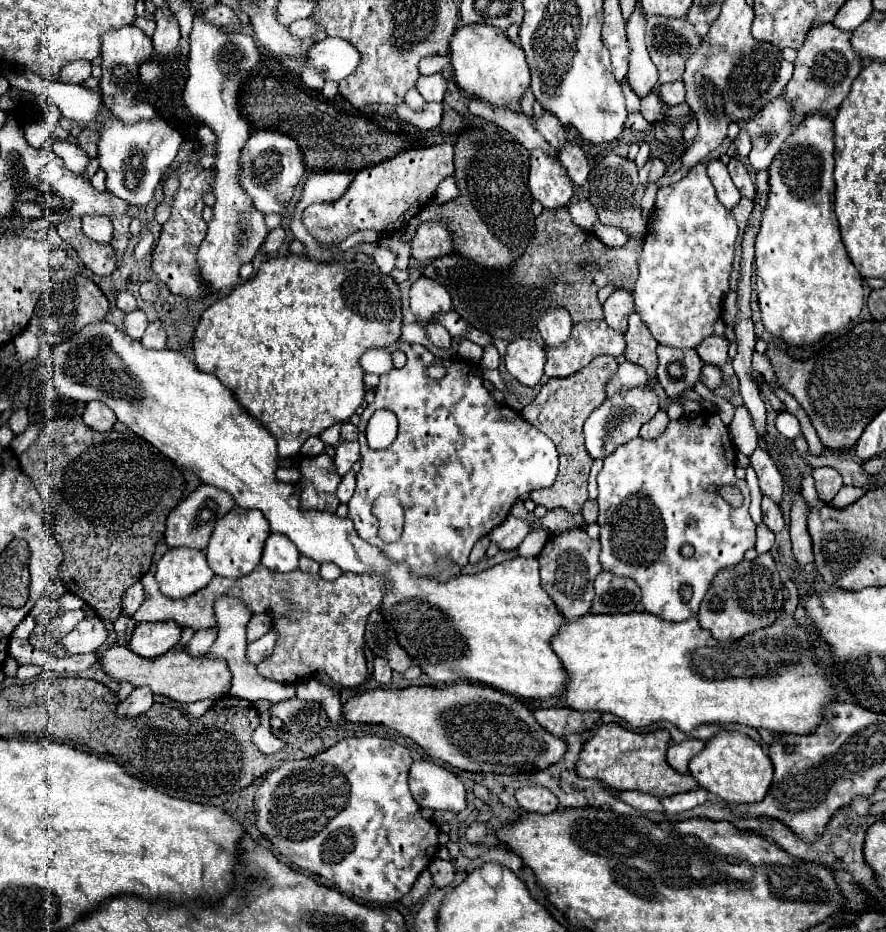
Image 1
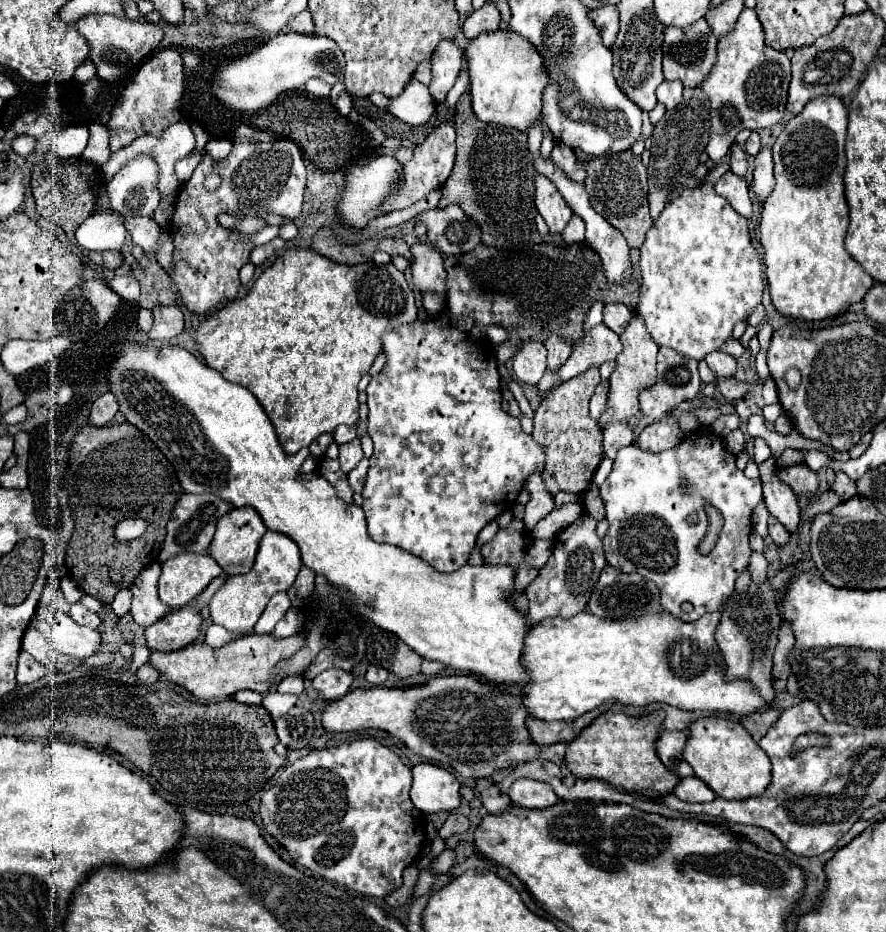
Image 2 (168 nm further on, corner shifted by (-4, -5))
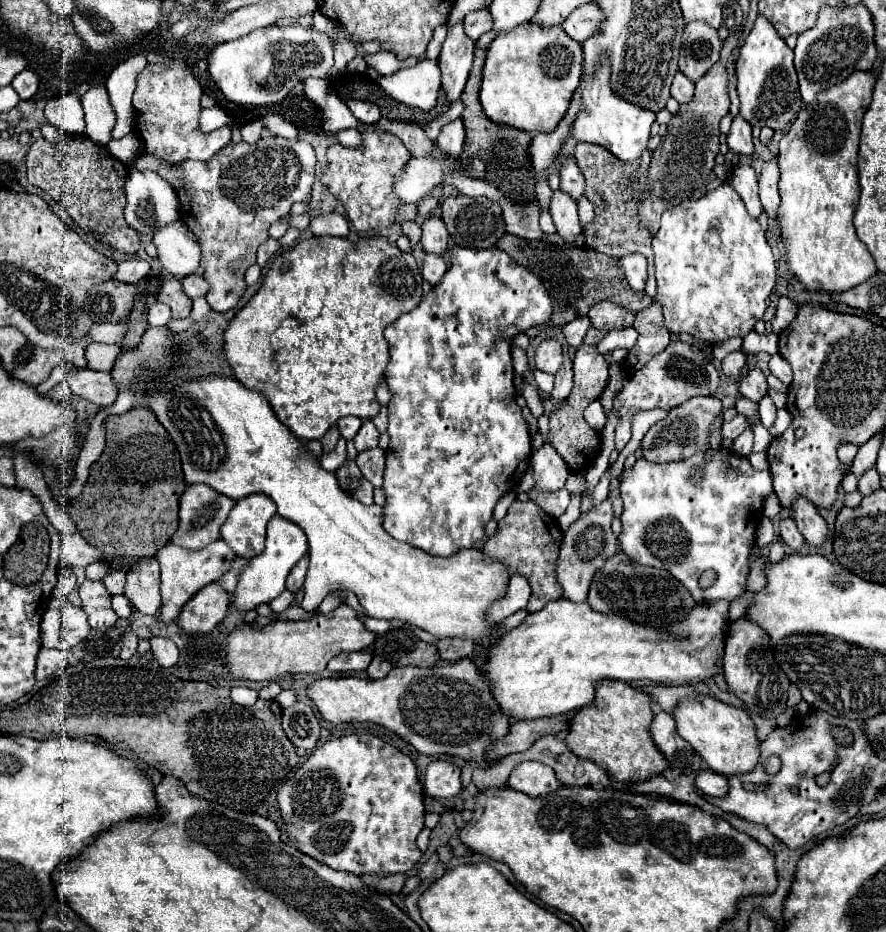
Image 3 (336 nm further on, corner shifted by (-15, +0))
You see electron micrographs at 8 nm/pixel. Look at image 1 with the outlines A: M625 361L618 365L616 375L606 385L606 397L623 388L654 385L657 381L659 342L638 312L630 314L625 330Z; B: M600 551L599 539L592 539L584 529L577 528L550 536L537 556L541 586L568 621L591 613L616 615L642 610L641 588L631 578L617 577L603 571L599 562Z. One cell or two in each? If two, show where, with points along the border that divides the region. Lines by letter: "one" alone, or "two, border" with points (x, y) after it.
A: two, border (626, 361), (639, 364), (648, 374), (649, 384)
B: two, border (602, 570), (593, 581), (594, 595), (590, 606), (591, 612)

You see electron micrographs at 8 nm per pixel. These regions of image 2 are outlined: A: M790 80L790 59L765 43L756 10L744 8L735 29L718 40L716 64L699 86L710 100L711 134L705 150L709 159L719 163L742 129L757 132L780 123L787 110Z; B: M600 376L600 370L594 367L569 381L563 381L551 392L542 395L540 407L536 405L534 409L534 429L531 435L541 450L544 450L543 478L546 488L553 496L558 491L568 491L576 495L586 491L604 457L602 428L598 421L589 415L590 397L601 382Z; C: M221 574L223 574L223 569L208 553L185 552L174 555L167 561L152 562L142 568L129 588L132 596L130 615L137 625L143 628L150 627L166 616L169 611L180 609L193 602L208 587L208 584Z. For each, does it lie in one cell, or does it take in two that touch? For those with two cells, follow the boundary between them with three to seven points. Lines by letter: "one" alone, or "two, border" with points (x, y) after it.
A: one
B: one
C: two, border (161, 562), (160, 572), (156, 581), (157, 595), (171, 609)

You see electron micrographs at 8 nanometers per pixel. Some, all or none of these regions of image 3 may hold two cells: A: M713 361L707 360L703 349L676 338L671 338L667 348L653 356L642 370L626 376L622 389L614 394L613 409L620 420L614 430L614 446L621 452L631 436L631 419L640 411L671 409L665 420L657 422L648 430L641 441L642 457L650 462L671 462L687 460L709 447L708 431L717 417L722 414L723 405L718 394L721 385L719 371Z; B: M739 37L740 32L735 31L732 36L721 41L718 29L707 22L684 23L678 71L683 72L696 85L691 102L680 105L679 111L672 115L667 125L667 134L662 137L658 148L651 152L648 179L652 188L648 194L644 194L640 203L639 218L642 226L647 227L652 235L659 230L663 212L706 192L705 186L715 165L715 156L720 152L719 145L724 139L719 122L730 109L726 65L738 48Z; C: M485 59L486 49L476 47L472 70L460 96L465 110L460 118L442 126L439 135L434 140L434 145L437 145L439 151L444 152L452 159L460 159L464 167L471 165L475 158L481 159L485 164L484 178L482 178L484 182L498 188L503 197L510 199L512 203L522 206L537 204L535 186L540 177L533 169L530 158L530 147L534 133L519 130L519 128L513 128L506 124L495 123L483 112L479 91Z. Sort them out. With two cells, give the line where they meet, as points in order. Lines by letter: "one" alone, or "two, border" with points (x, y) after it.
A: two, border (714, 395), (695, 395), (671, 409)
B: two, border (723, 41), (718, 59), (696, 83)
C: two, border (461, 117), (465, 136), (460, 159)

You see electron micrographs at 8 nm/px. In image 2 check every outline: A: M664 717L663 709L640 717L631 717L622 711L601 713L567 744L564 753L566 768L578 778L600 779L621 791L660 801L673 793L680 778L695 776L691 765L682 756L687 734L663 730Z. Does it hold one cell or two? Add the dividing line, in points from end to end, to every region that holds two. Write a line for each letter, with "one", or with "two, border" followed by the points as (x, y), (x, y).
A: two, border (663, 730), (655, 739), (655, 753), (659, 760), (679, 778)

